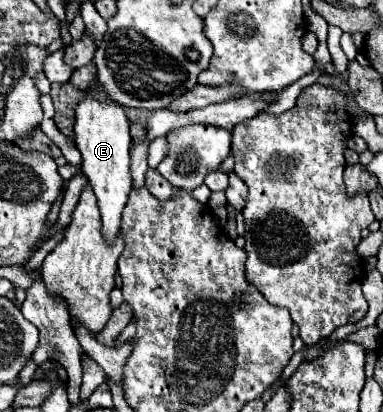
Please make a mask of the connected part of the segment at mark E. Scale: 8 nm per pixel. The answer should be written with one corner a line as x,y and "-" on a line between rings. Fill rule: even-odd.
88,94
76,108
76,148
82,154
82,174
92,184
92,192
98,200
100,216
102,216
102,236
110,244
120,230
120,216
126,206
128,194
132,190
130,178
130,126
124,112
124,106
106,98
106,102
98,102
92,94

